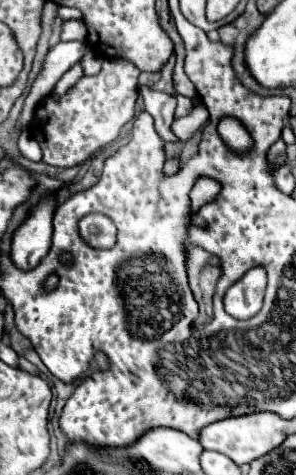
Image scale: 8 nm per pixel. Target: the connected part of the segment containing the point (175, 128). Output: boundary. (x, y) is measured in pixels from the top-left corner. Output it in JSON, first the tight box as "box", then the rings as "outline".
{"box":[172,102,208,140],"outline":[[[198,102],[188,116],[176,118],[176,120],[172,122],[172,132],[174,132],[174,136],[180,138],[180,140],[190,140],[192,134],[194,134],[206,120],[208,120],[208,110],[206,110],[206,106],[204,106],[202,102]]]}

